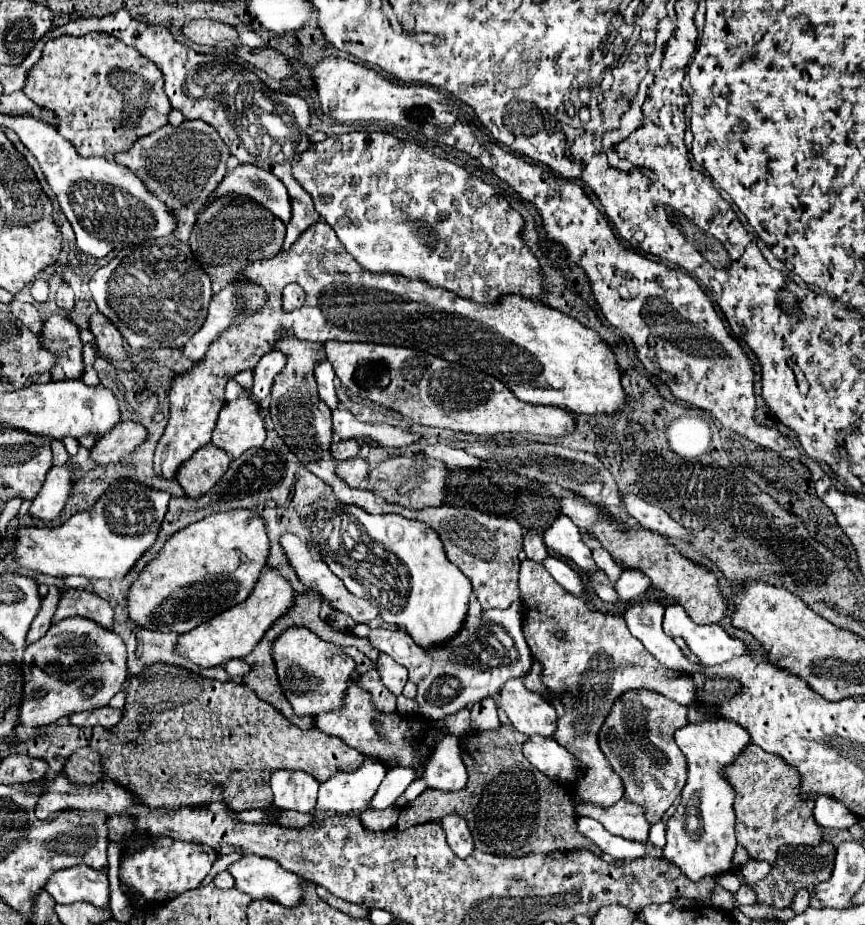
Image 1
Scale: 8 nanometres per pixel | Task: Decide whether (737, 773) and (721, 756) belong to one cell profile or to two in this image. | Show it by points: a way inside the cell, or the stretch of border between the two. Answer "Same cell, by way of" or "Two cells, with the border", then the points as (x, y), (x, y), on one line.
Two cells, with the border (735, 828), (735, 790), (734, 786), (727, 779), (725, 771), (730, 764), (733, 764), (736, 758), (739, 758), (746, 751), (746, 748), (751, 743)

